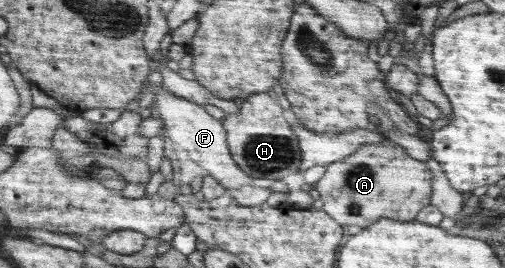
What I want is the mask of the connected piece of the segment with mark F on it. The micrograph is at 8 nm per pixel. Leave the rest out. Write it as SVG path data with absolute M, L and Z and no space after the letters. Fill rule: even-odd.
M148 84L146 93L154 89L156 94L152 107L155 107L165 121L165 127L169 131L169 139L175 141L177 145L181 145L193 161L201 163L199 167L203 167L207 171L207 175L218 180L227 191L231 190L229 196L241 206L252 207L266 203L272 191L256 187L255 176L247 175L247 172L244 172L235 163L233 153L229 149L229 142L226 140L225 125L222 120L213 118L205 111L203 105L173 91L167 91L165 87L154 88L152 84Z

